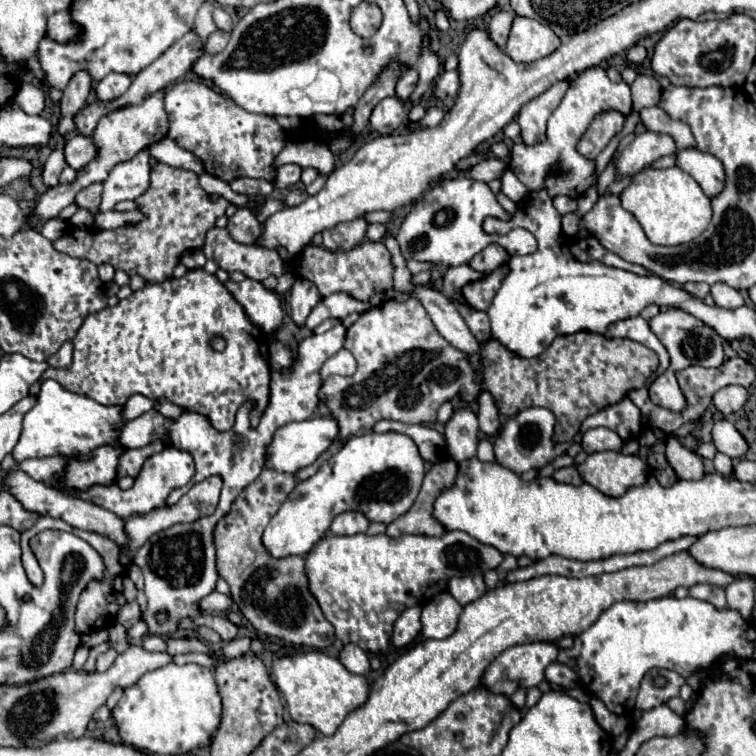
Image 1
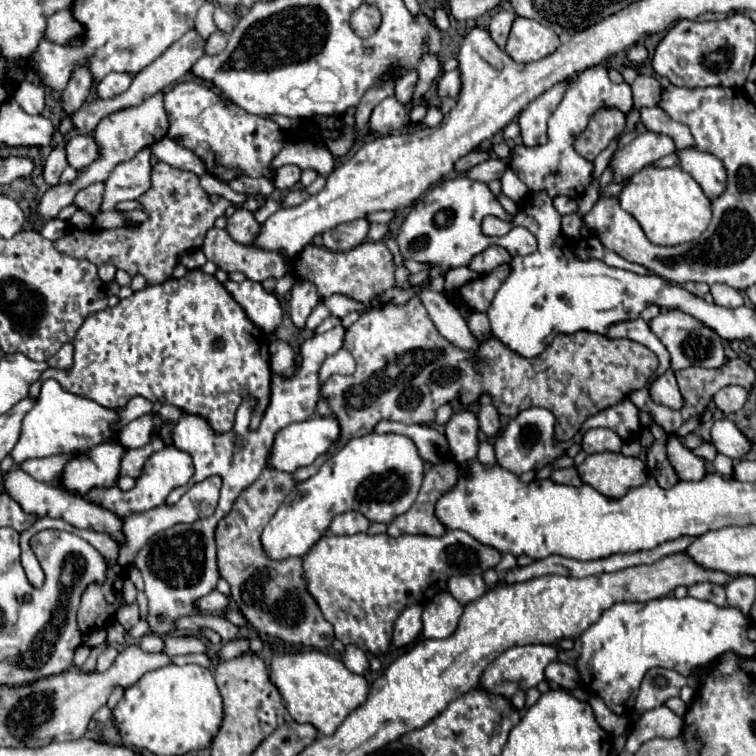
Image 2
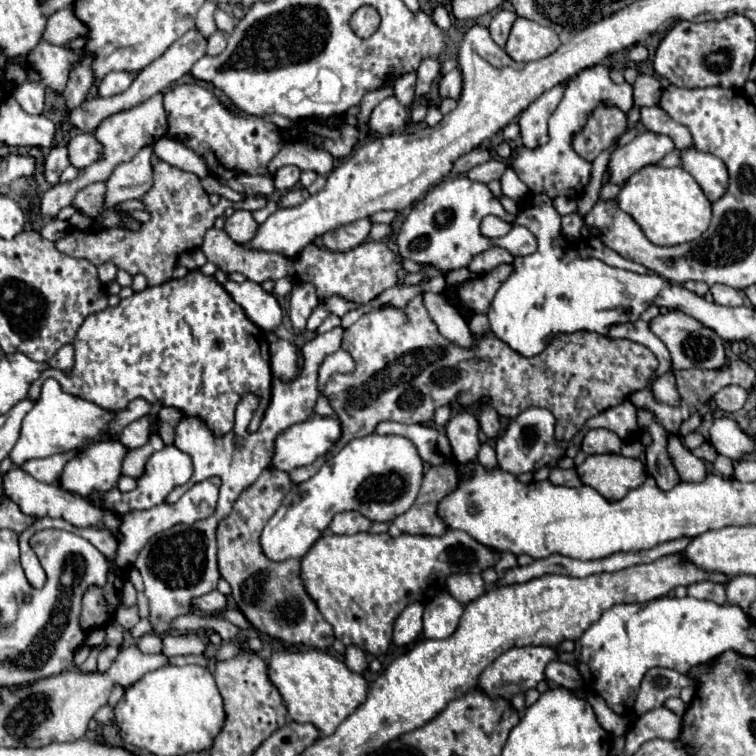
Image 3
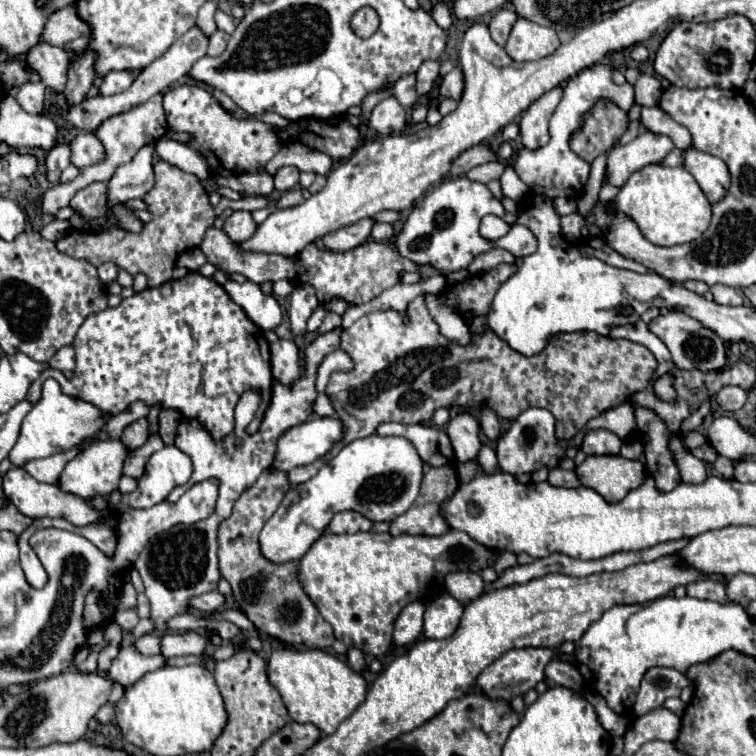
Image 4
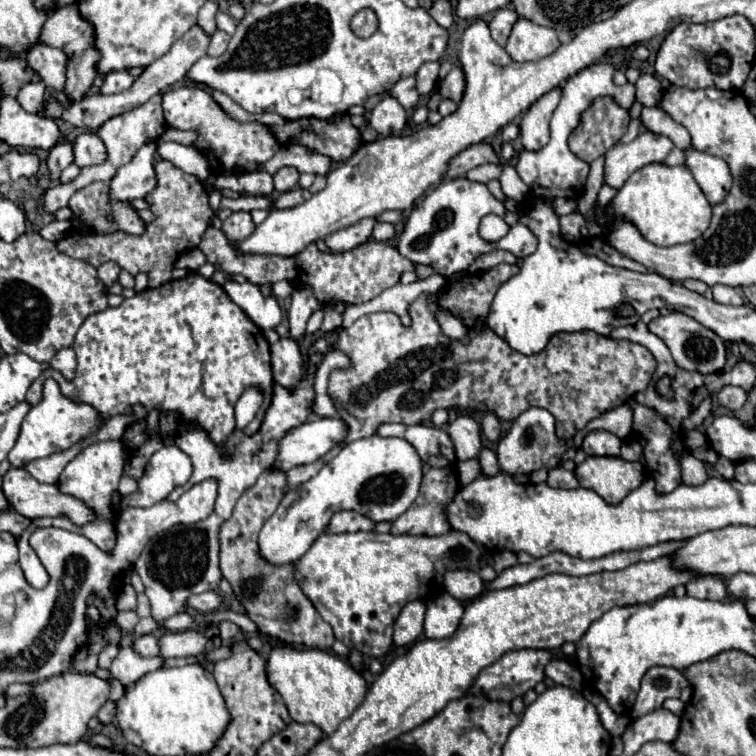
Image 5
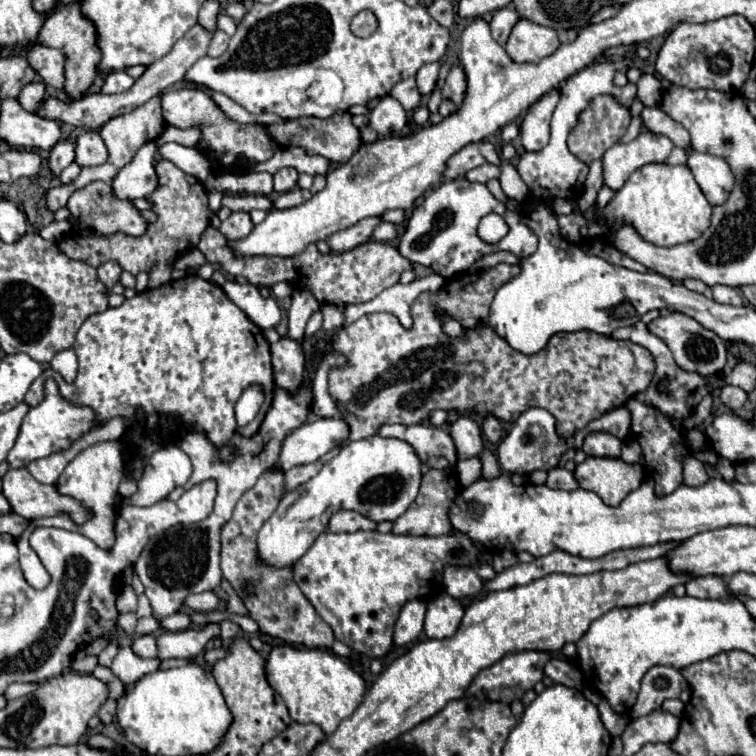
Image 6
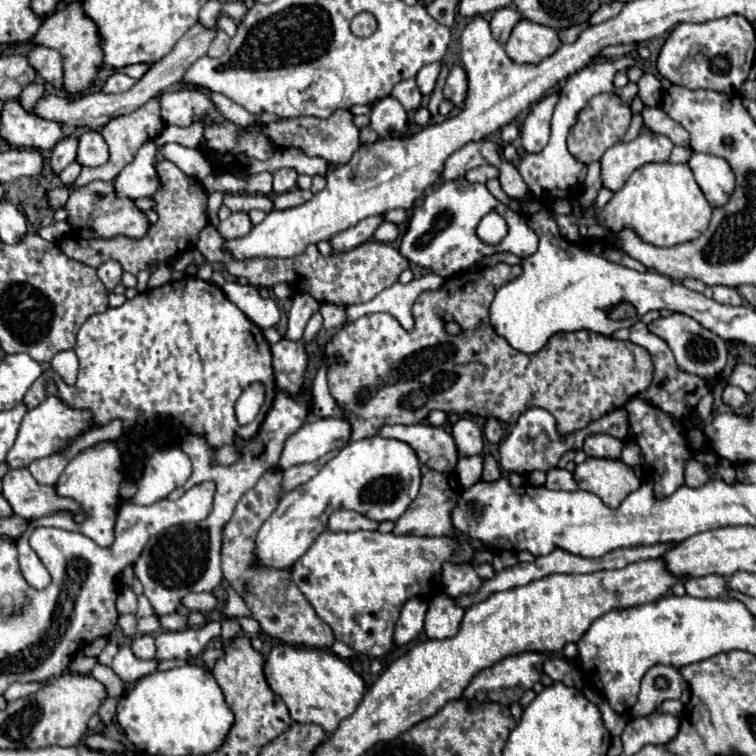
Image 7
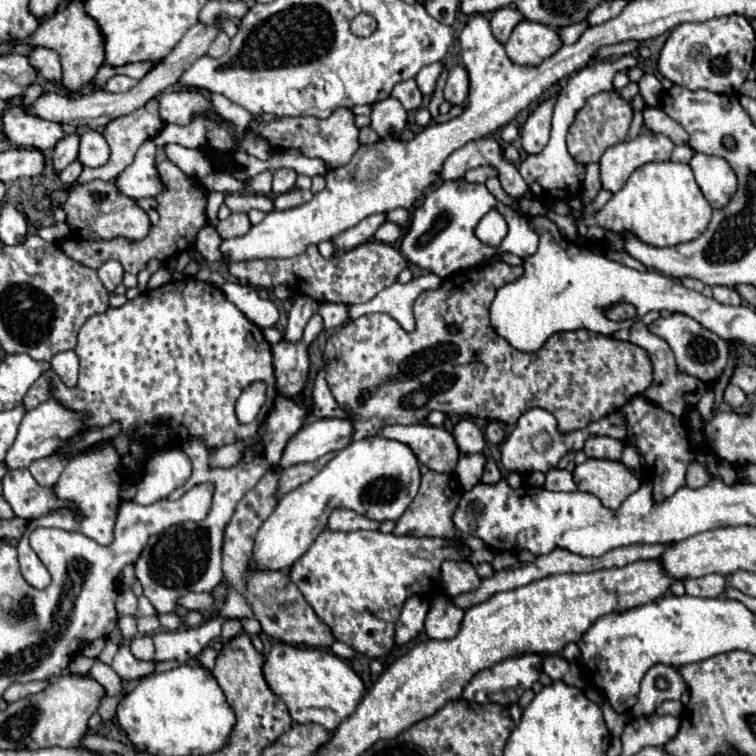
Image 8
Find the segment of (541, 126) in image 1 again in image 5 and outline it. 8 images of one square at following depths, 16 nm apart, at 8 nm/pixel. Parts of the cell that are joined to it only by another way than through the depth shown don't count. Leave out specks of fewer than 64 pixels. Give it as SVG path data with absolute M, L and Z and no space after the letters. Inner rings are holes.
M560 88L550 90L540 100L536 100L524 114L524 118L520 122L520 138L522 138L522 146L526 150L540 150L542 146L548 144L548 138L550 138L548 122L550 122L554 108L560 102L560 94L562 94Z

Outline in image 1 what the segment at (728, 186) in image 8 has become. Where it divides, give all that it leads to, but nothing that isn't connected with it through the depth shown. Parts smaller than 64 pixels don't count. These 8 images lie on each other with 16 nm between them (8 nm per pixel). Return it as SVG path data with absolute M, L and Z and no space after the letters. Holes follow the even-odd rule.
M696 148L678 150L678 166L688 172L704 190L708 198L714 198L724 188L724 166L716 156L700 152Z

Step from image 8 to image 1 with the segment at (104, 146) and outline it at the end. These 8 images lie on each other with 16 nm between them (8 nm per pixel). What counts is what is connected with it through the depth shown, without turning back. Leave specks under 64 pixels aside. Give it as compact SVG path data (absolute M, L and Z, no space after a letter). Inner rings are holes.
M76 134L76 136L68 138L68 142L64 146L64 152L66 152L68 166L72 166L74 170L80 170L80 168L84 168L86 164L90 164L96 158L98 148L96 148L96 144L94 144L94 140L90 136Z

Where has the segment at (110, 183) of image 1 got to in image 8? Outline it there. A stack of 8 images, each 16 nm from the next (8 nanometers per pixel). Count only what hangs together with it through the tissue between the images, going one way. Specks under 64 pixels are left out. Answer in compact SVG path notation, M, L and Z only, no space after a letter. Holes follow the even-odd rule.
M146 140L134 162L116 178L116 186L120 188L122 194L138 200L138 198L148 198L148 196L158 196L164 190L164 182L158 176L156 162L154 162L156 146L152 140Z

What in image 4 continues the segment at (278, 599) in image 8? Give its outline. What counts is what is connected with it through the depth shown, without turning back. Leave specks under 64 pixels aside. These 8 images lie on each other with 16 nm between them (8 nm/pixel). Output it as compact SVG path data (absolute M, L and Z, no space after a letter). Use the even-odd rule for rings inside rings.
M268 468L260 474L256 484L238 498L232 516L220 524L220 532L218 532L220 572L230 582L234 590L234 598L240 600L244 614L256 624L258 632L278 638L286 644L302 644L306 648L328 650L334 644L332 626L326 620L322 620L312 600L308 600L308 596L300 588L300 582L296 578L298 564L296 562L272 564L260 554L260 546L258 546L260 528L276 512L280 500L286 496L288 490L290 484L286 472Z

